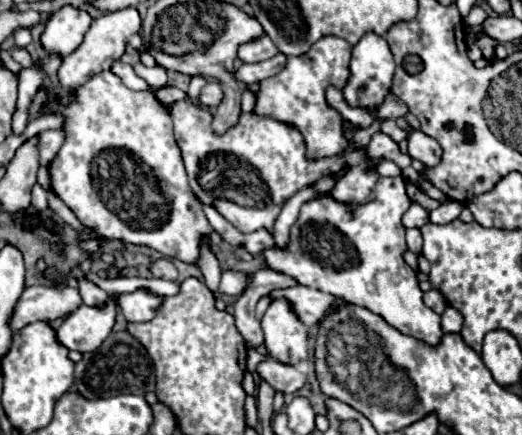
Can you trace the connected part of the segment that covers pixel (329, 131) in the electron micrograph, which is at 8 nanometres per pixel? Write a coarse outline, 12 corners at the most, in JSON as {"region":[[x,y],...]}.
{"region":[[322,37],[260,83],[256,113],[298,125],[308,157],[346,149],[328,85],[352,45]]}

